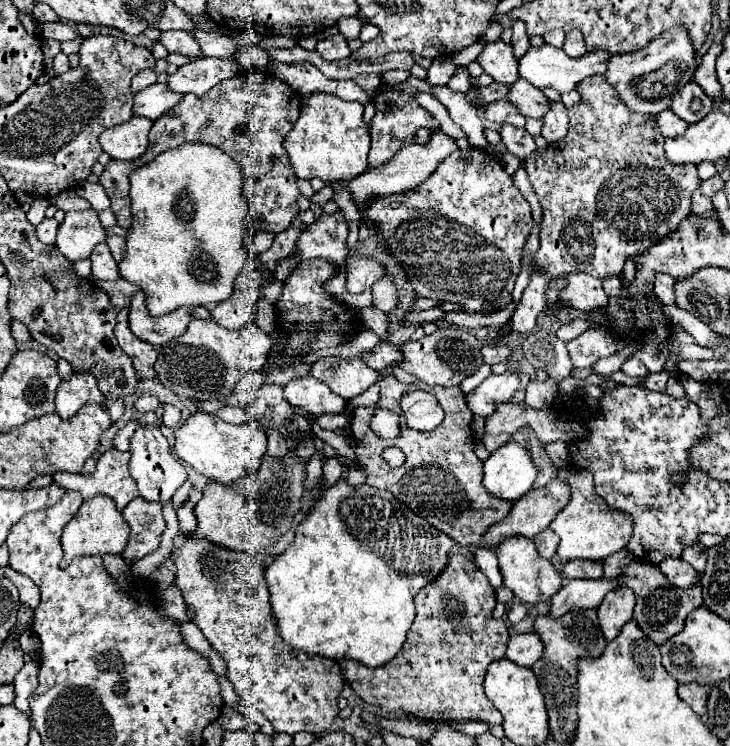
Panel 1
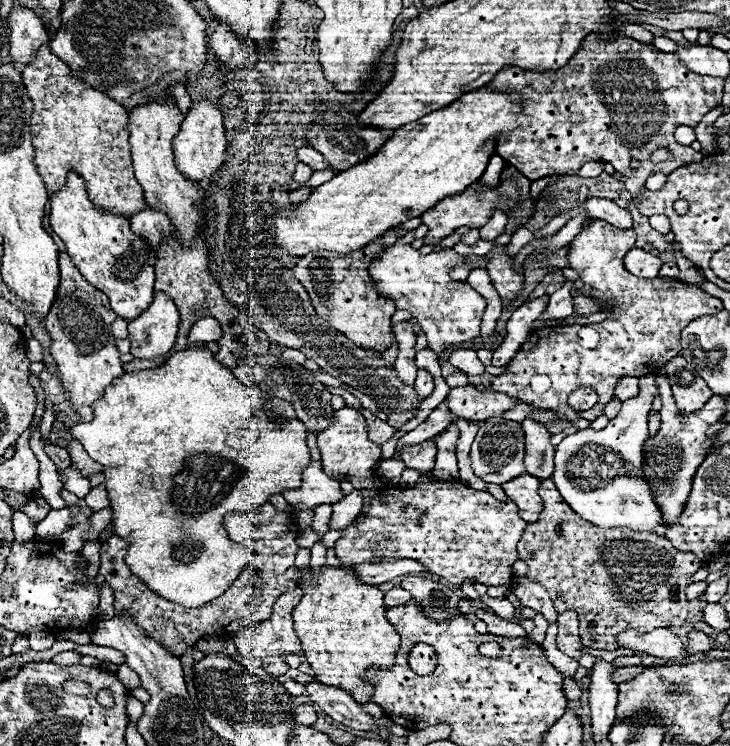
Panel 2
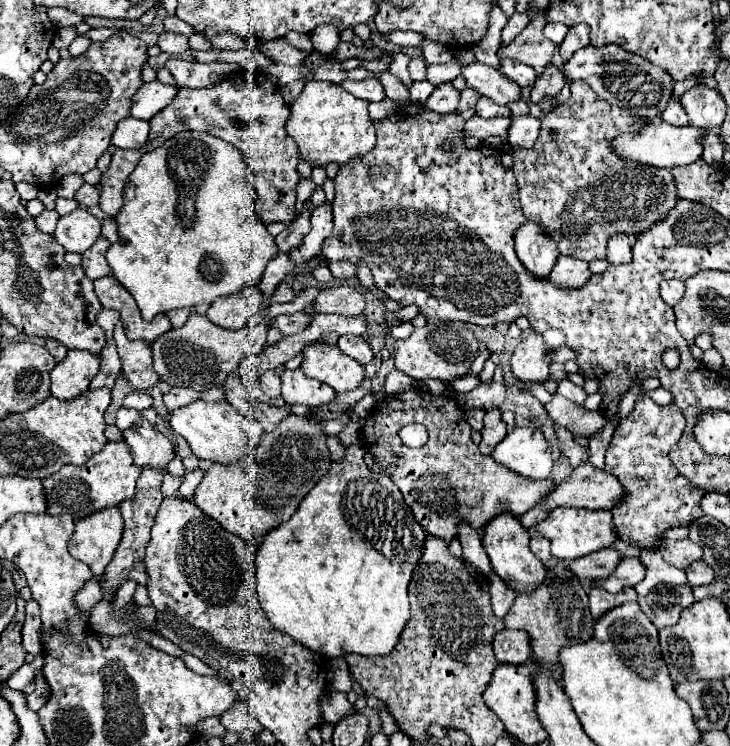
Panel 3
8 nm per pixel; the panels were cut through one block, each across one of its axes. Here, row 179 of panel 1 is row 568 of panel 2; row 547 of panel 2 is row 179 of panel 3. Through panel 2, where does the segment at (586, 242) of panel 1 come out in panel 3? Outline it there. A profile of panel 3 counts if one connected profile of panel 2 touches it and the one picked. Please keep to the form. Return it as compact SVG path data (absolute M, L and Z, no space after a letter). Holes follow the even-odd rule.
M582 80L570 84L570 98L556 108L556 112L544 116L540 138L534 148L512 148L512 170L520 186L520 204L524 216L540 222L550 236L558 242L558 252L566 256L576 256L584 262L606 256L606 240L614 232L638 234L646 230L652 222L662 220L670 208L676 204L678 196L674 190L674 178L670 170L640 166L630 160L622 160L610 150L610 140L624 132L638 132L646 120L632 116L628 110L610 106L600 100L596 92Z

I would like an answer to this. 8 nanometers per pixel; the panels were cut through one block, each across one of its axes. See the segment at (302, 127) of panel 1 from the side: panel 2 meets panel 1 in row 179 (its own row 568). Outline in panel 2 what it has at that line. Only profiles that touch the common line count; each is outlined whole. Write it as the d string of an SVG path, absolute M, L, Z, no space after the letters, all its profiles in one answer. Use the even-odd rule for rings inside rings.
M326 564L316 576L310 566L300 570L298 586L304 594L292 612L294 628L316 678L326 686L348 690L358 704L370 702L372 686L364 682L364 672L372 666L392 666L400 644L400 636L384 618L384 592L360 582L350 566Z

